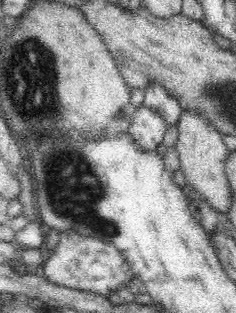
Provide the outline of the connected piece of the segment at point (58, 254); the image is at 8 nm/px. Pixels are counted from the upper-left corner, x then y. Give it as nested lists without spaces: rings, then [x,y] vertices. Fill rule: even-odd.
[[[75,231],[59,233],[60,241],[55,249],[44,258],[45,278],[54,285],[77,289],[88,293],[107,296],[117,289],[126,287],[134,277],[129,263],[110,243],[85,237]]]

